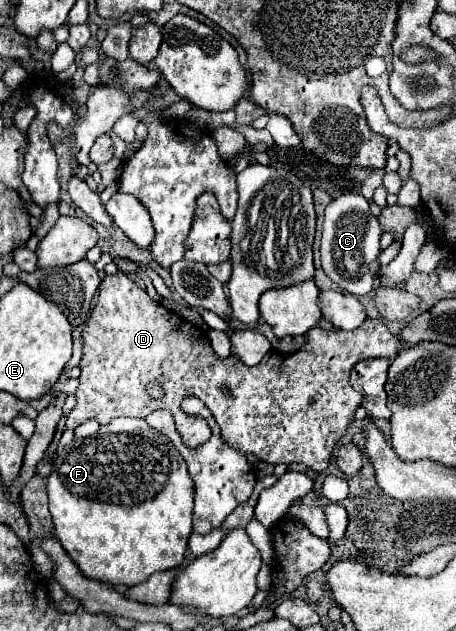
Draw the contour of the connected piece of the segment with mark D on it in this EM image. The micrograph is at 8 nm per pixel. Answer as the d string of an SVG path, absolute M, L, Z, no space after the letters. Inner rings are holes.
M118 271L102 281L98 301L82 331L84 357L80 361L80 389L76 391L76 407L66 415L66 427L74 429L86 419L96 419L100 425L108 425L116 417L146 417L154 409L168 409L178 427L180 403L184 397L194 395L210 407L216 423L222 429L224 441L234 449L242 453L254 453L266 463L302 463L316 473L324 473L330 465L334 445L346 435L350 423L354 421L354 411L362 403L362 395L348 383L352 367L370 357L394 359L402 349L402 343L388 331L382 319L368 319L364 325L360 325L360 329L354 331L324 331L320 327L312 327L306 337L308 341L304 349L292 355L280 355L272 351L256 367L248 367L232 355L220 361L216 359L210 339L202 329L182 321L182 317L178 317L174 311L168 311L160 303L150 301L142 287ZM150 381L162 383L162 399L154 401L146 397L144 387Z

